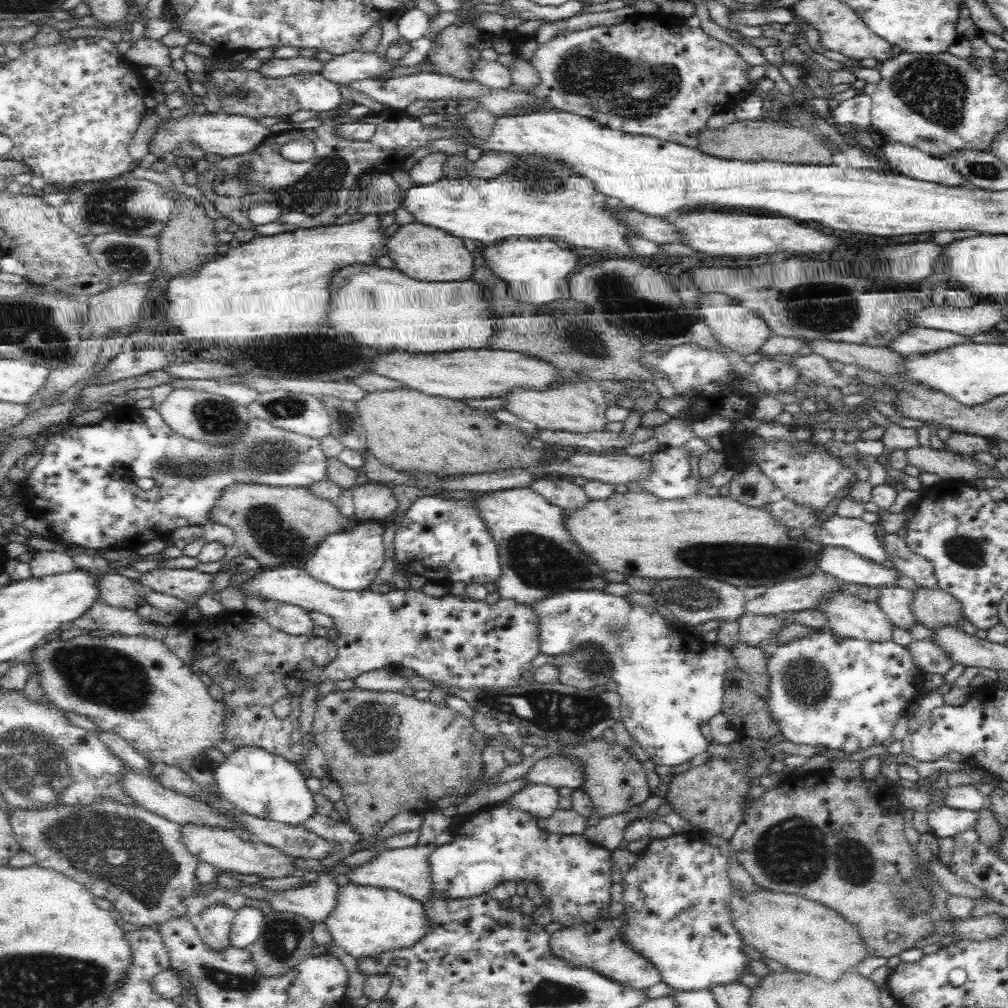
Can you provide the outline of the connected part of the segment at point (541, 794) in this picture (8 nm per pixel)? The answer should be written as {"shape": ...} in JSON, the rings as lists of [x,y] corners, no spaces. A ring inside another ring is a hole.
{"shape":[[[543,783],[525,785],[523,789],[503,800],[520,810],[534,814],[535,818],[550,818],[558,809],[558,791],[555,787],[544,786]]]}

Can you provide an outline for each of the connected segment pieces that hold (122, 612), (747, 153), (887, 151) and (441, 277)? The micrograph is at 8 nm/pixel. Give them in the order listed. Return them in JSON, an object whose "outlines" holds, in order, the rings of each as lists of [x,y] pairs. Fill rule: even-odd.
{"outlines":[[[[96,600],[82,617],[60,626],[60,634],[70,636],[91,630],[112,632],[120,637],[144,636],[158,640],[172,650],[192,672],[212,684],[222,685],[225,694],[226,716],[224,727],[228,742],[238,745],[264,747],[271,754],[302,767],[305,753],[300,731],[302,702],[300,697],[290,698],[288,716],[280,718],[272,709],[274,704],[287,697],[284,680],[305,665],[324,667],[336,660],[338,647],[328,638],[310,635],[291,636],[278,631],[262,618],[253,617],[250,611],[224,611],[217,618],[179,620],[171,624],[145,622],[137,611],[115,607]]],[[[760,120],[735,121],[719,128],[704,127],[699,130],[699,145],[696,149],[715,158],[740,161],[778,161],[785,163],[830,164],[830,150],[820,144],[810,132],[790,128],[786,123],[766,123]]],[[[887,142],[882,145],[882,159],[888,162],[892,170],[909,178],[924,182],[934,182],[936,185],[962,186],[964,176],[960,176],[950,163],[944,163],[940,158],[922,153],[917,148],[901,143]]],[[[416,223],[406,224],[395,230],[386,247],[395,269],[419,282],[466,281],[474,273],[474,258],[464,247],[462,240],[442,229]]]]}

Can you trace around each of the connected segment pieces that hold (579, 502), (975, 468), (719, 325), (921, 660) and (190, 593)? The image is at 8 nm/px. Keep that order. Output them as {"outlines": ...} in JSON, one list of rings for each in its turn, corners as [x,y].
{"outlines":[[[[542,477],[533,480],[529,487],[566,512],[584,506],[588,500],[583,487],[572,483],[571,478]]],[[[919,444],[916,447],[907,448],[905,450],[906,464],[908,466],[914,466],[919,472],[925,472],[928,474],[936,474],[938,478],[942,480],[952,480],[965,482],[971,482],[973,479],[987,478],[987,477],[998,477],[1000,476],[995,469],[995,474],[991,475],[986,468],[984,463],[975,459],[966,459],[963,455],[948,452],[948,450],[934,449],[933,447],[921,447]]],[[[698,296],[700,312],[712,336],[740,355],[752,354],[763,346],[771,332],[759,313],[740,304],[710,304],[708,296]]],[[[912,640],[906,646],[915,660],[915,666],[920,668],[923,674],[945,675],[951,668],[950,659],[938,647],[927,640]]],[[[154,568],[142,572],[138,584],[158,594],[175,595],[184,602],[196,602],[196,599],[208,588],[212,576],[210,573],[196,572],[195,569]]]]}

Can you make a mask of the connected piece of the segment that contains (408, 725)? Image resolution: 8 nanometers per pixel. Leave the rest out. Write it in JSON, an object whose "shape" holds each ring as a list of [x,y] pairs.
{"shape":[[[333,690],[317,701],[314,712],[313,734],[317,747],[324,755],[328,774],[342,790],[346,806],[346,823],[362,836],[374,837],[386,822],[400,812],[428,810],[445,796],[471,794],[468,784],[480,774],[480,750],[484,736],[458,712],[446,705],[416,700],[405,692],[373,692],[361,690]]]}

